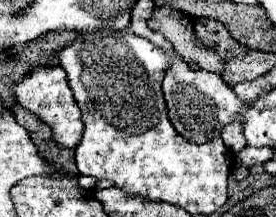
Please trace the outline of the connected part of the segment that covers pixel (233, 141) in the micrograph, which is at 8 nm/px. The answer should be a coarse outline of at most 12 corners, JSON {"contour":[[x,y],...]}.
{"contour":[[239,122],[223,128],[223,144],[231,152],[245,148]]}

